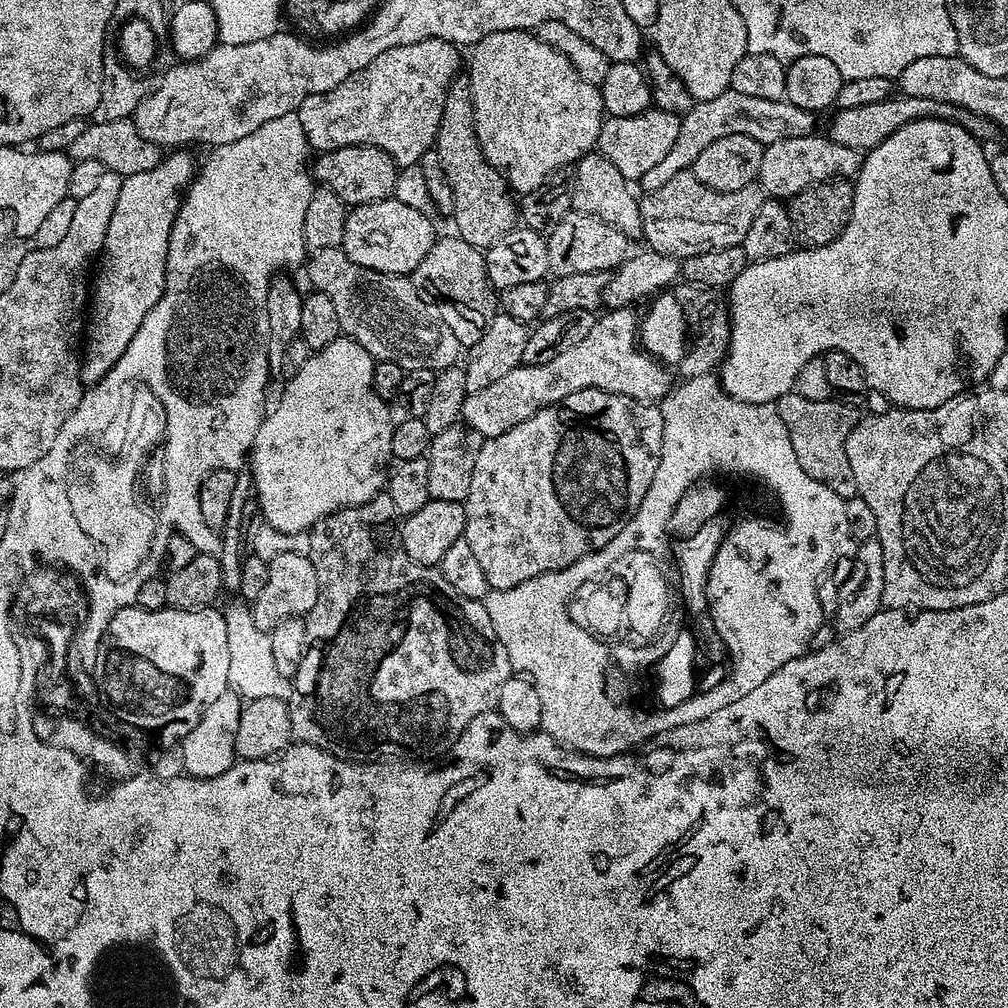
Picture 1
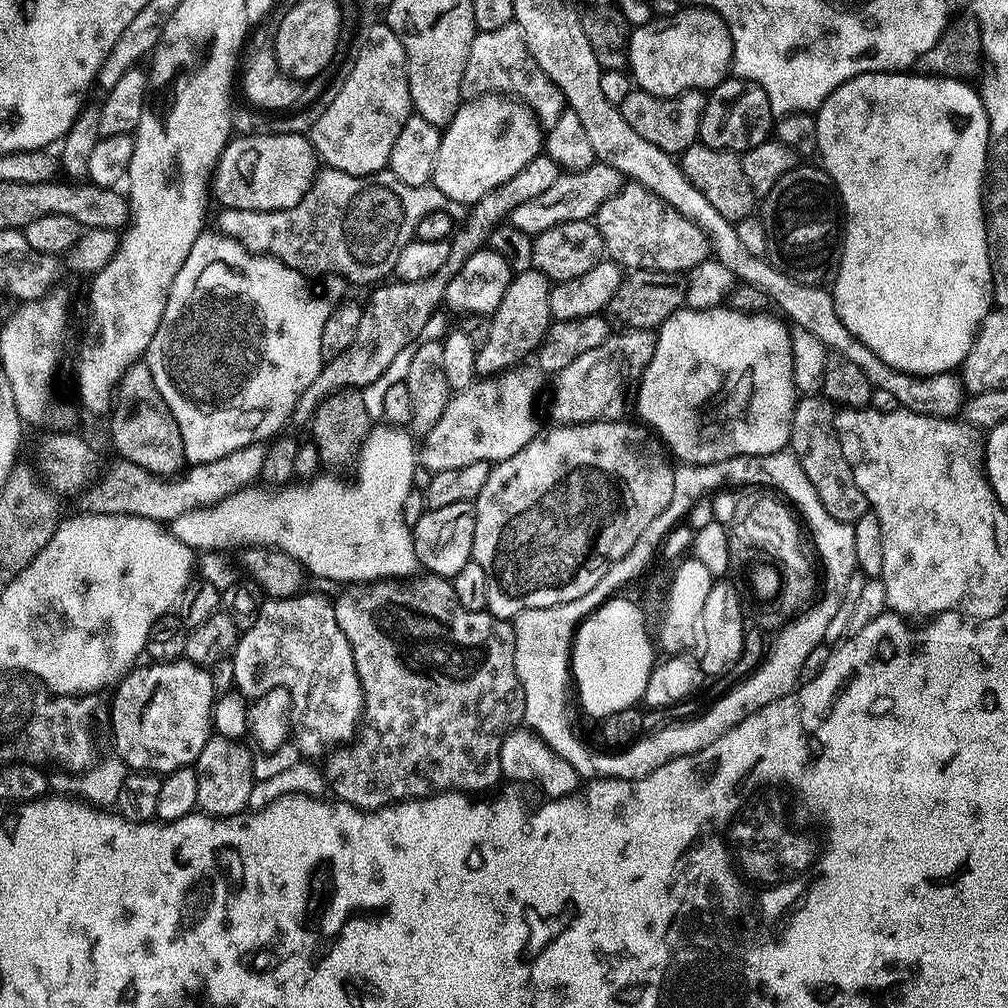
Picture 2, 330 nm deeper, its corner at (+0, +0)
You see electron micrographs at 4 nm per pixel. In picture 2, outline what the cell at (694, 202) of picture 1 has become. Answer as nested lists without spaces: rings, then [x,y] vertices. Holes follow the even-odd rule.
[[[635,182],[625,183],[612,200],[602,202],[594,223],[602,234],[607,259],[624,270],[655,268],[658,272],[686,274],[710,256],[708,235],[695,221]]]

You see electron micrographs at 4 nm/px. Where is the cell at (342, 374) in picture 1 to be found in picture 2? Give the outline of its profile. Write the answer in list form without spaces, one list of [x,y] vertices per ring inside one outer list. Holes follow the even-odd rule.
[[[380,422],[368,429],[368,436],[365,437],[364,443],[360,445],[358,455],[354,460],[356,481],[353,484],[347,484],[346,481],[339,480],[336,477],[339,475],[336,474],[328,474],[332,476],[317,474],[307,482],[292,482],[287,486],[249,486],[238,490],[234,494],[230,494],[226,498],[222,498],[216,504],[211,504],[205,508],[195,508],[186,514],[178,514],[178,518],[174,518],[170,522],[170,530],[182,542],[186,542],[186,546],[199,551],[201,548],[202,551],[206,552],[205,554],[218,554],[226,550],[222,548],[241,548],[241,550],[275,548],[276,551],[284,552],[287,556],[299,562],[305,573],[322,579],[332,579],[337,582],[371,582],[373,580],[386,580],[389,578],[408,578],[417,571],[418,565],[416,555],[414,554],[412,530],[410,525],[402,518],[402,506],[406,506],[406,494],[413,492],[412,479],[414,478],[414,466],[416,463],[418,463],[418,444],[411,431],[397,428],[395,424]]]

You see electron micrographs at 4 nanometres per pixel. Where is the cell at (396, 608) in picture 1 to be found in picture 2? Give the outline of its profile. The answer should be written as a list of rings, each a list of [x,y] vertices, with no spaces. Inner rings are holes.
[[[416,574],[411,578],[352,582],[335,597],[334,603],[338,626],[342,626],[342,634],[346,634],[346,642],[350,642],[350,650],[354,654],[354,666],[364,695],[364,709],[362,727],[355,739],[343,746],[332,748],[323,761],[324,779],[327,781],[331,795],[337,801],[353,804],[355,808],[371,810],[384,808],[387,804],[399,804],[401,800],[422,800],[425,796],[434,796],[442,792],[484,794],[495,789],[502,780],[500,771],[502,742],[524,718],[524,691],[522,682],[516,677],[515,627],[509,621],[500,620],[487,610],[482,612],[466,610],[454,594],[451,579],[431,574]]]

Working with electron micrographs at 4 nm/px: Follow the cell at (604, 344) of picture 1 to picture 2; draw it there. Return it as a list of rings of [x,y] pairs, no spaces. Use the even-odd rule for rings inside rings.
[[[517,366],[491,378],[480,378],[468,388],[457,391],[442,410],[442,418],[434,425],[434,430],[419,445],[418,460],[425,464],[432,473],[442,470],[458,470],[458,466],[470,466],[470,462],[495,462],[510,458],[510,454],[518,454],[526,442],[530,442],[538,434],[536,428],[536,399],[540,391],[545,391],[546,376],[535,366]]]

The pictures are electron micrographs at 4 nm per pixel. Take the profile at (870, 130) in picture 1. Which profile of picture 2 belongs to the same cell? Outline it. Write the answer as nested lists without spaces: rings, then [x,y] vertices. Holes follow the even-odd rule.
[[[729,78],[707,93],[708,101],[702,110],[699,143],[714,150],[743,154],[770,139],[774,132],[774,113],[770,98],[762,86],[749,80]]]

